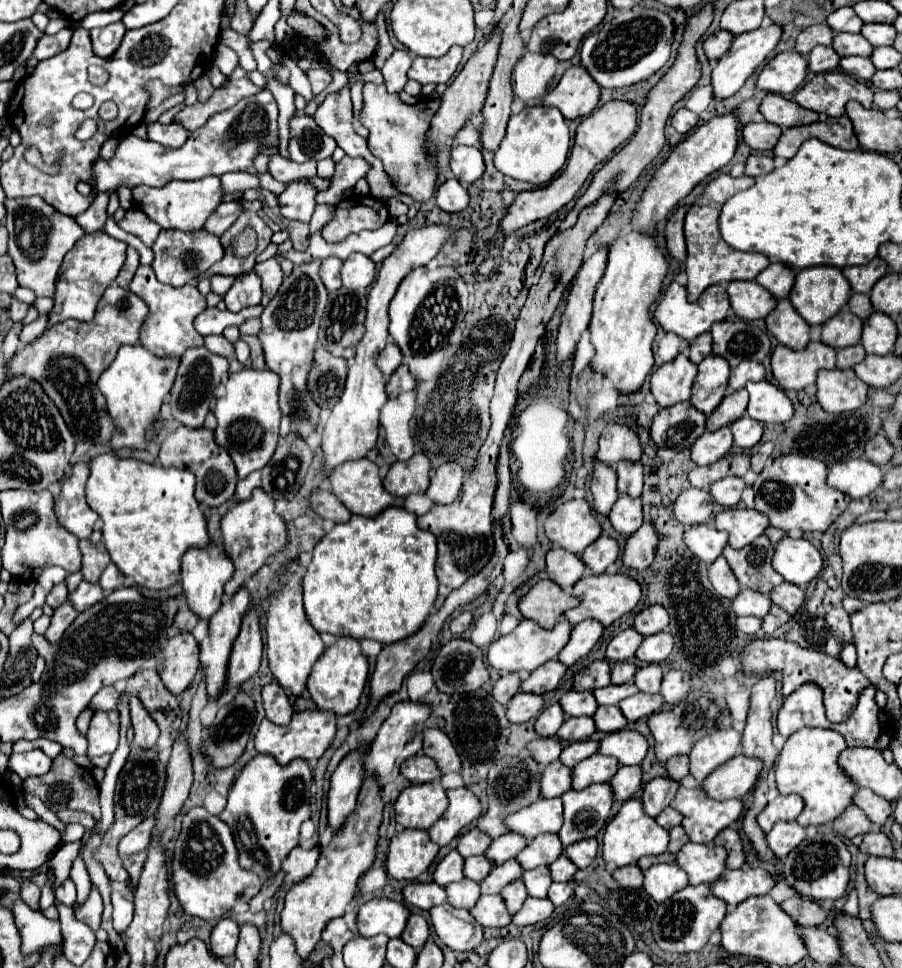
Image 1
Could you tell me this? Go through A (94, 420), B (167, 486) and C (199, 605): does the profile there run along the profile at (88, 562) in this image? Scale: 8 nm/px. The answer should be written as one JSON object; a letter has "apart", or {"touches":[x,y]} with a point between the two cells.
{"A":"apart","B":{"touches":[107,550]},"C":"apart"}

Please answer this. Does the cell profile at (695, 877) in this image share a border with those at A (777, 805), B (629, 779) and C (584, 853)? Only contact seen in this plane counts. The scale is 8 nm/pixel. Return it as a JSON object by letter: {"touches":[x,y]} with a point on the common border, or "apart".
{"A":"apart","B":"apart","C":"apart"}

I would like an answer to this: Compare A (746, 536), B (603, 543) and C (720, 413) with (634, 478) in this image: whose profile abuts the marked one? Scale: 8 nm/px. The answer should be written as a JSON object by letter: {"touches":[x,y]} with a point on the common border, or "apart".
{"A":"apart","B":"apart","C":"apart"}

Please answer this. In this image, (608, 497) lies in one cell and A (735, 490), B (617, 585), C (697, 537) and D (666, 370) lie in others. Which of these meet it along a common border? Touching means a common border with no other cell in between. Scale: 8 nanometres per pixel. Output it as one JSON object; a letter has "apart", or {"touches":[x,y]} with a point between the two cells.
{"A":"apart","B":"apart","C":"apart","D":"apart"}

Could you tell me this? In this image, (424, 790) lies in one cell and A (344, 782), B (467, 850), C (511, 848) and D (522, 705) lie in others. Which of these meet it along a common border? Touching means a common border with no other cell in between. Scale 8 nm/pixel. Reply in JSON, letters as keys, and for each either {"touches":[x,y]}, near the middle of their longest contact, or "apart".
{"A":"apart","B":"apart","C":"apart","D":"apart"}

